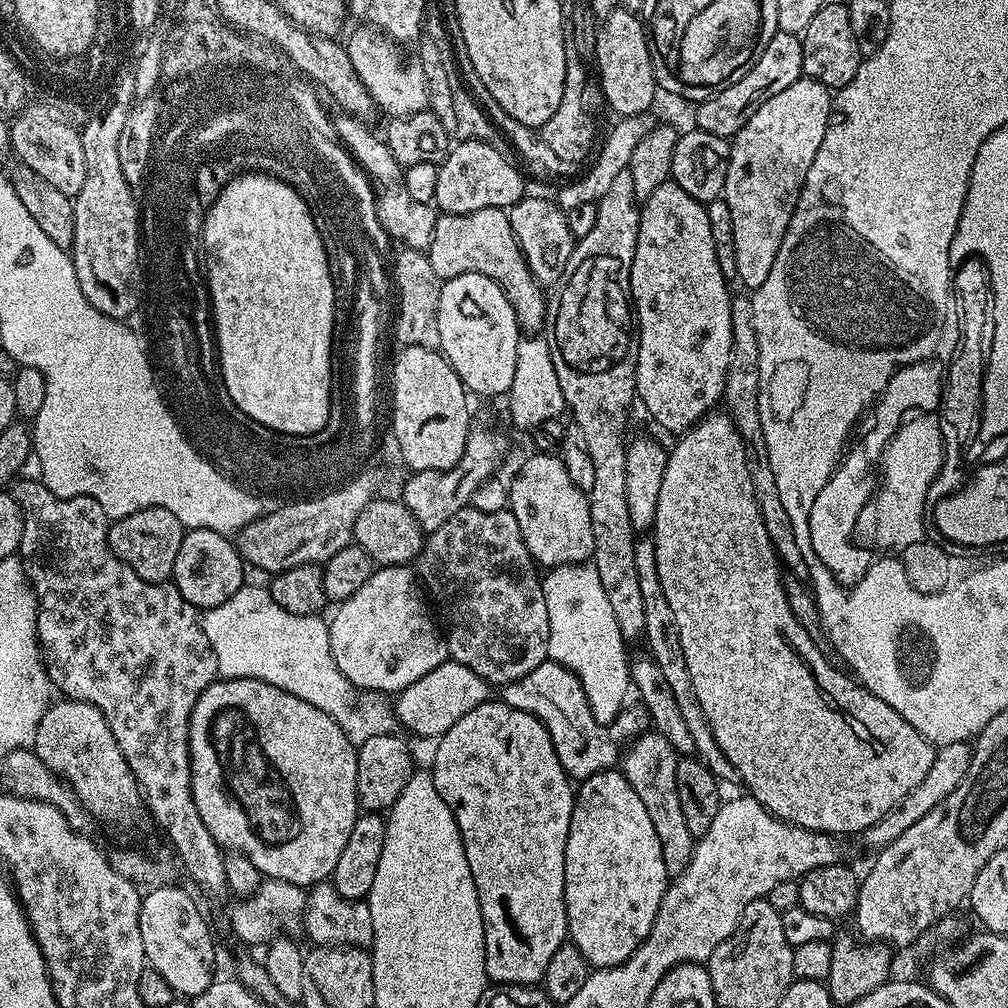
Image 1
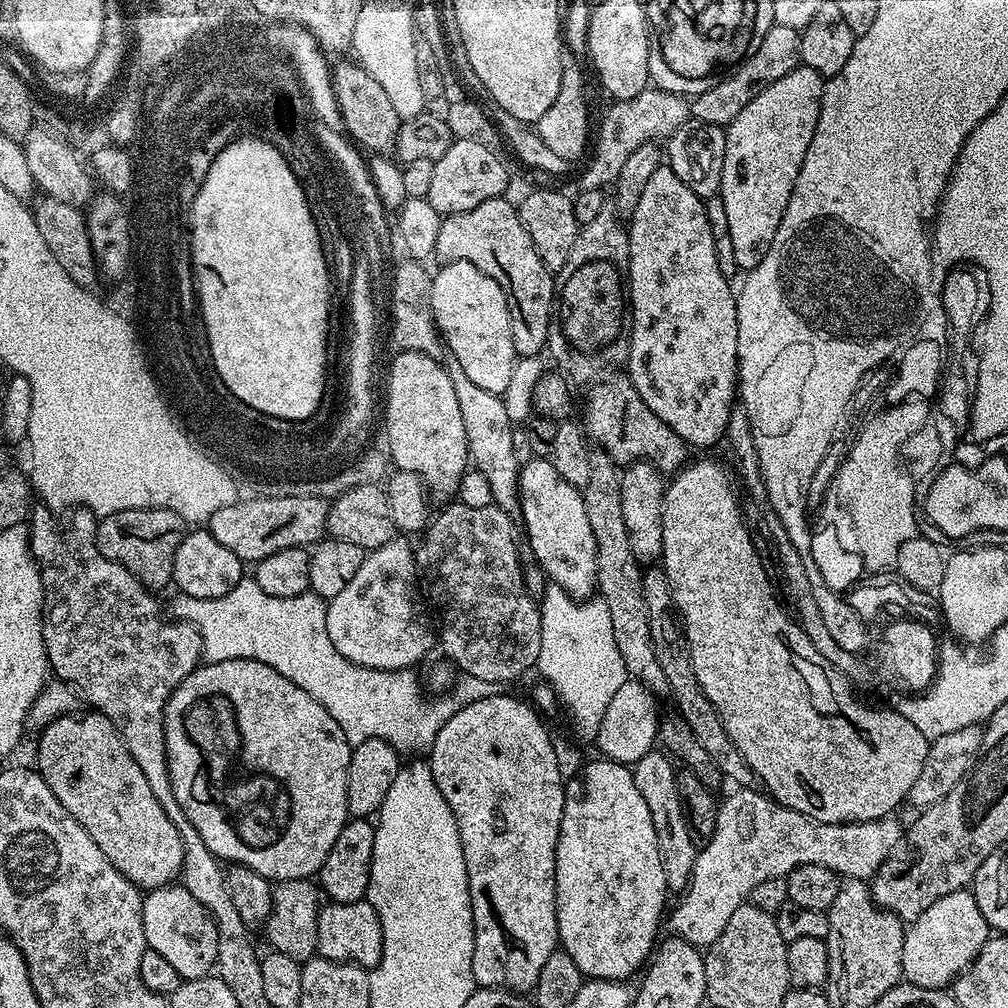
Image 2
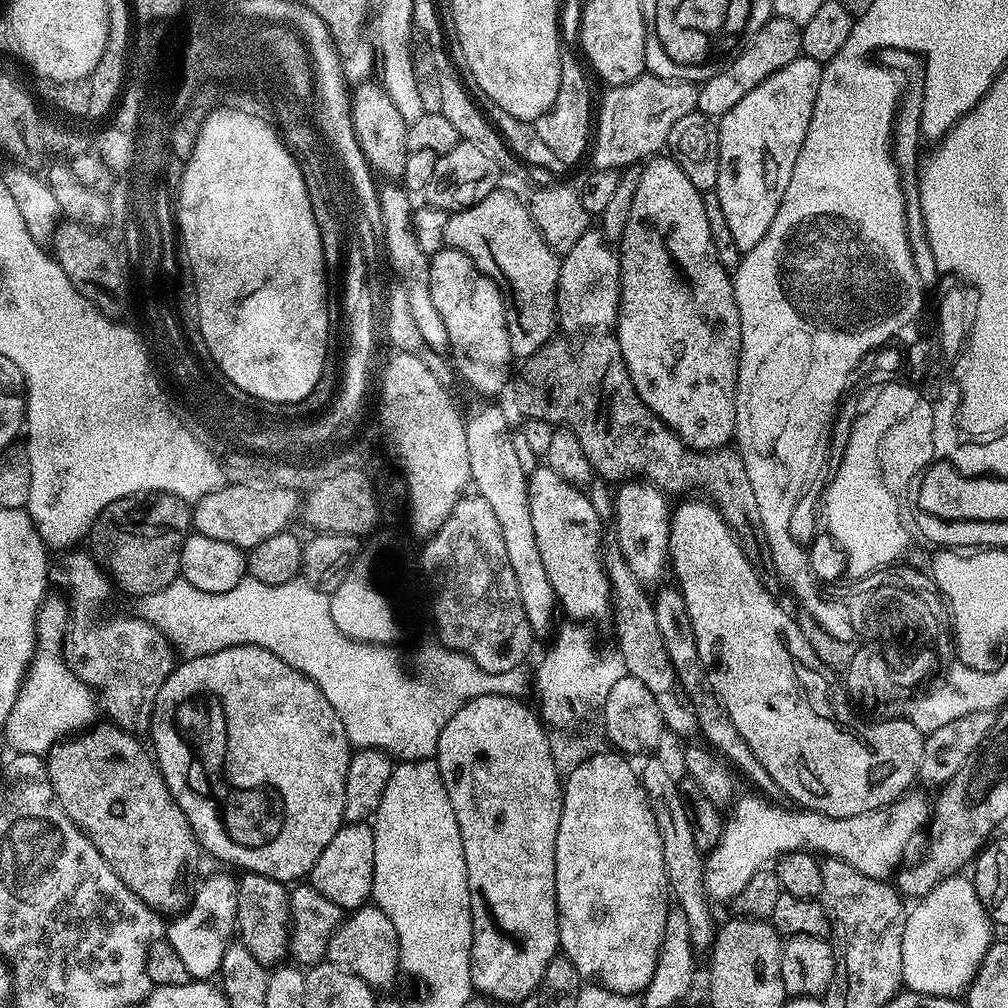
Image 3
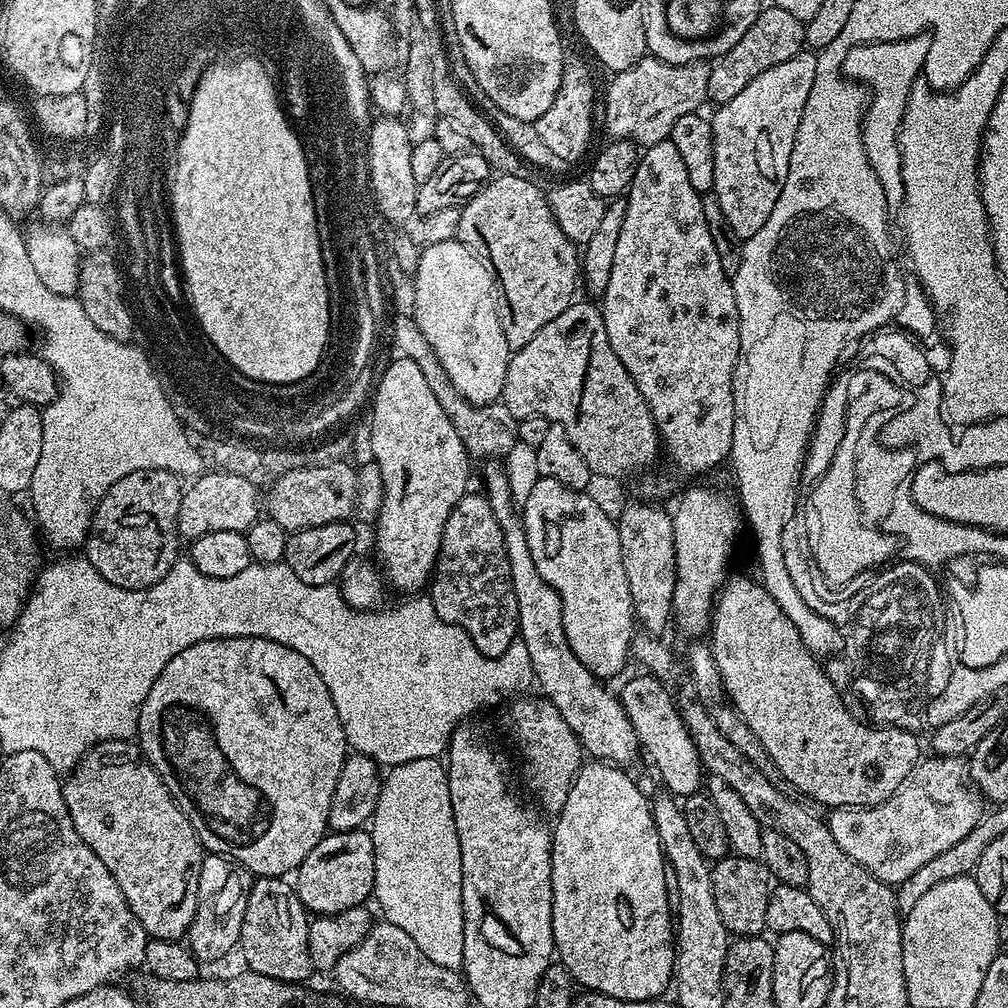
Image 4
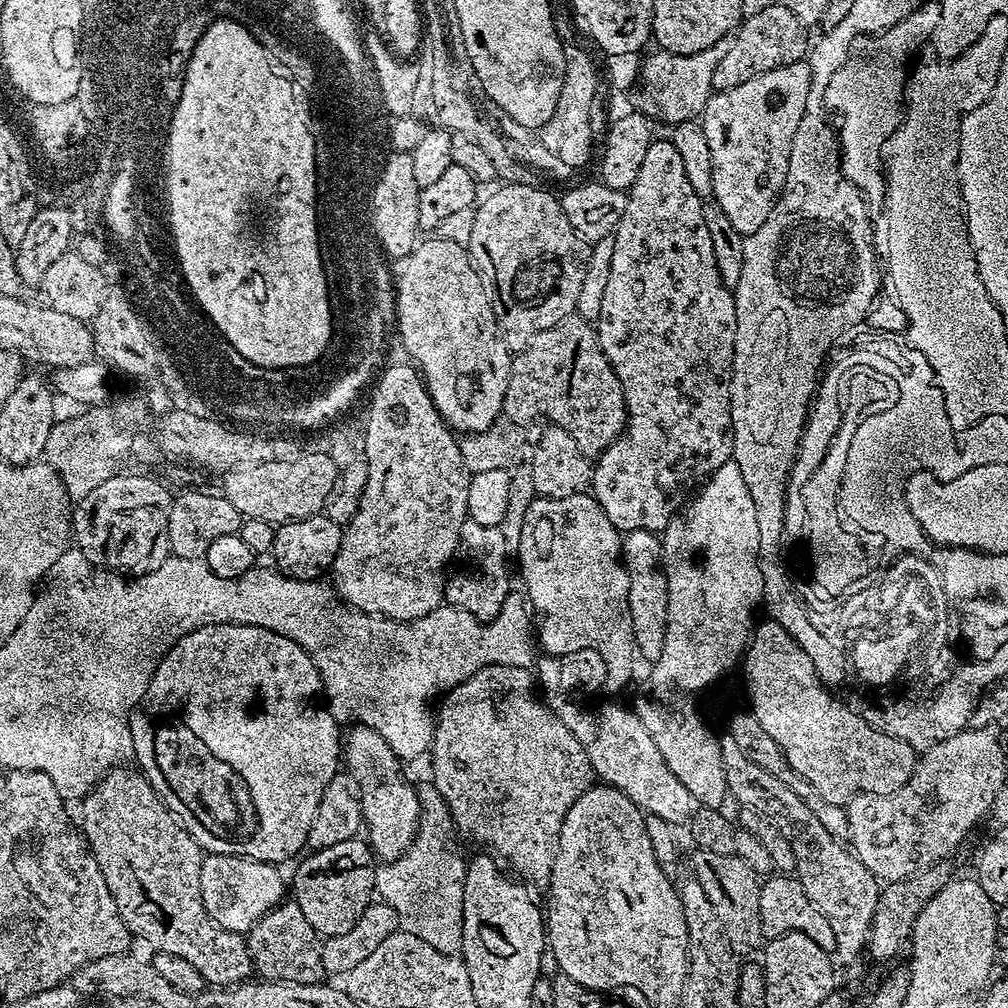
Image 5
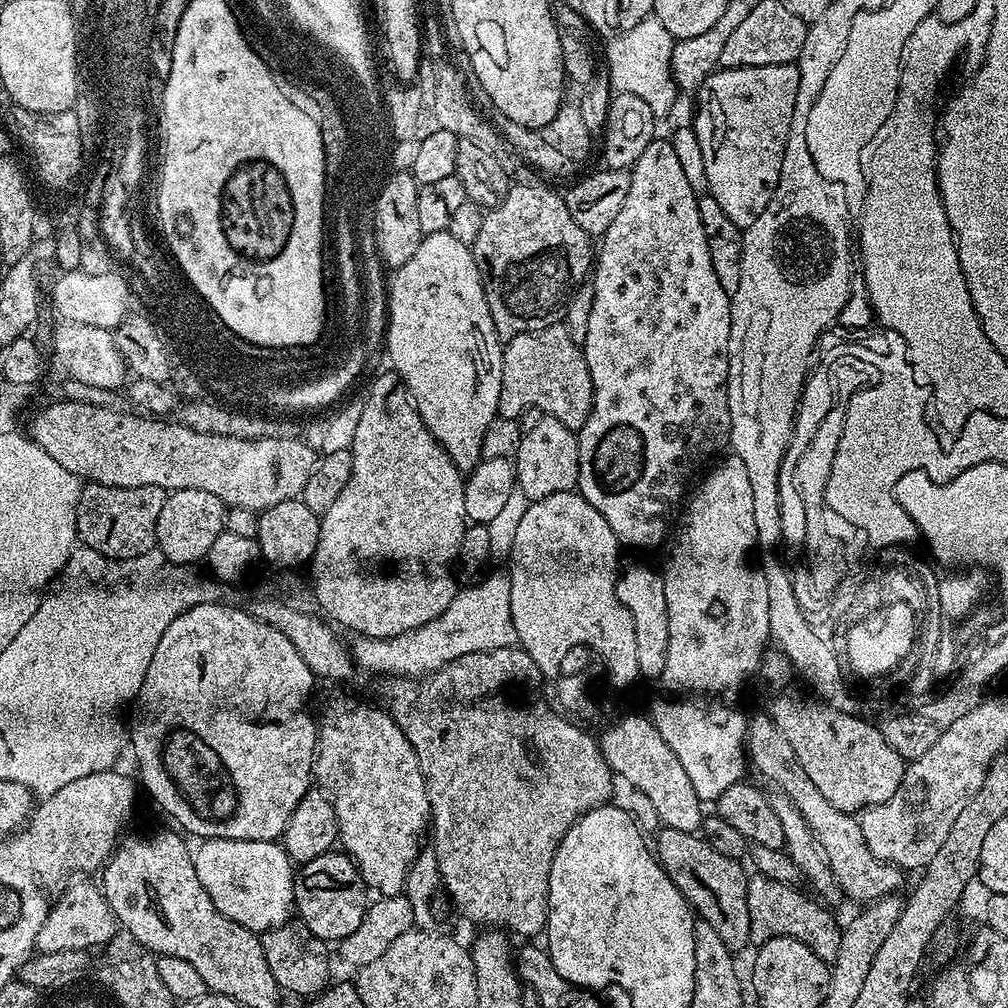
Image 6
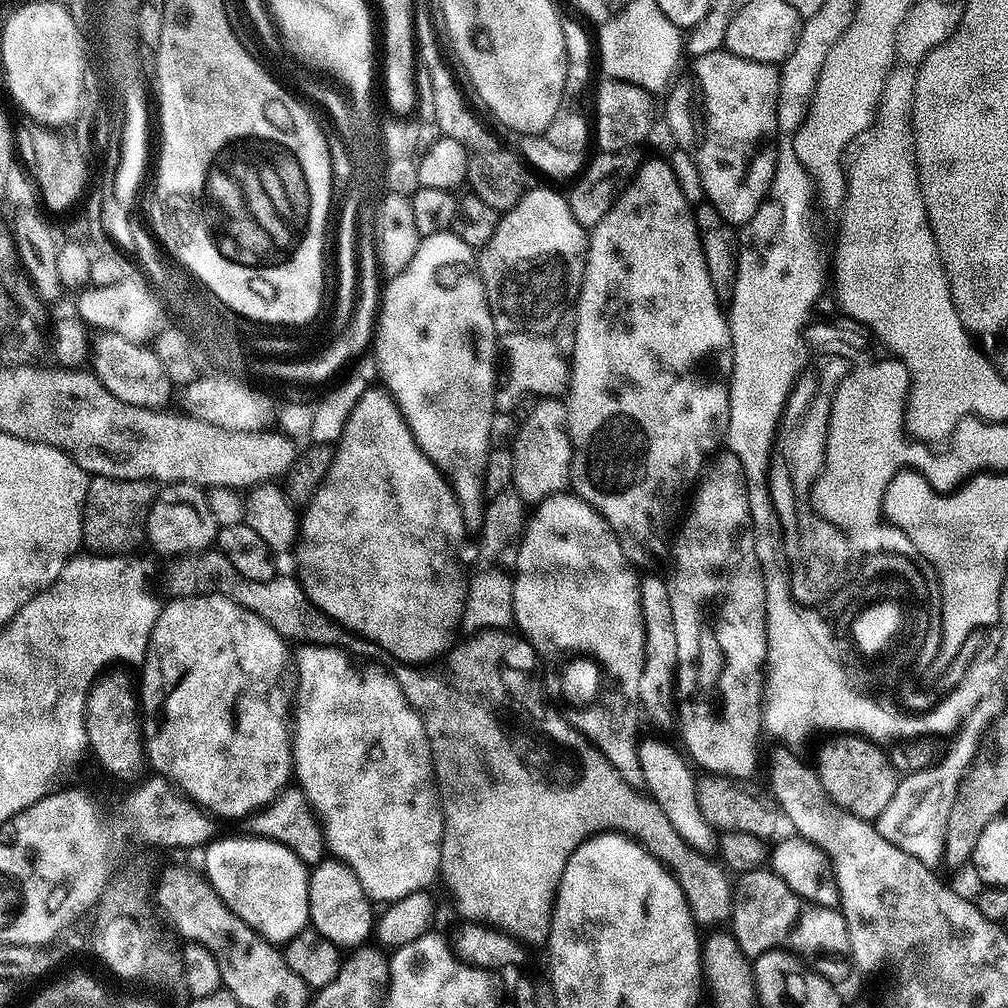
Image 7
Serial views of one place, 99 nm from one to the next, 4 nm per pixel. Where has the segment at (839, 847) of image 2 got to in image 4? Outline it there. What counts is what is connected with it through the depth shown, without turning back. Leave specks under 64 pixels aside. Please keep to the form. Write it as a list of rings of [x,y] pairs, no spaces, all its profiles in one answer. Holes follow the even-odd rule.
[[[932,754],[929,757],[929,760],[928,757],[921,759],[916,768],[906,774],[902,786],[898,786],[898,790],[894,790],[894,794],[890,794],[890,798],[880,804],[871,804],[868,808],[834,808],[826,816],[830,834],[834,834],[834,842],[838,842],[838,846],[842,846],[842,850],[846,850],[854,862],[861,864],[867,872],[874,874],[874,878],[889,886],[899,886],[903,880],[925,866],[926,862],[956,846],[982,817],[982,800],[969,781],[965,761],[959,756]]]

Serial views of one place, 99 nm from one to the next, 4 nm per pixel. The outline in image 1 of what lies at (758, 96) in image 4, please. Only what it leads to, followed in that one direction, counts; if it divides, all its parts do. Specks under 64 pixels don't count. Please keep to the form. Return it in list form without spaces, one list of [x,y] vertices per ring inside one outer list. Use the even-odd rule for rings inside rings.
[[[801,78],[798,82],[794,82],[794,86],[786,86],[786,90],[782,90],[782,94],[774,94],[774,98],[770,98],[766,103],[760,105],[756,109],[748,121],[744,123],[744,129],[737,132],[731,141],[730,147],[732,153],[728,159],[728,173],[726,174],[726,182],[724,183],[724,191],[722,199],[730,206],[730,218],[734,218],[734,258],[736,259],[736,276],[738,280],[748,287],[748,290],[755,290],[768,283],[770,278],[770,270],[774,266],[774,262],[778,258],[778,252],[784,241],[784,235],[788,232],[788,227],[792,221],[792,215],[796,209],[796,203],[800,197],[800,191],[804,188],[804,179],[810,170],[810,162],[814,162],[814,154],[818,154],[818,146],[822,146],[822,138],[826,138],[826,130],[828,125],[832,123],[834,115],[834,96],[829,88],[822,82],[817,80],[809,80]]]

